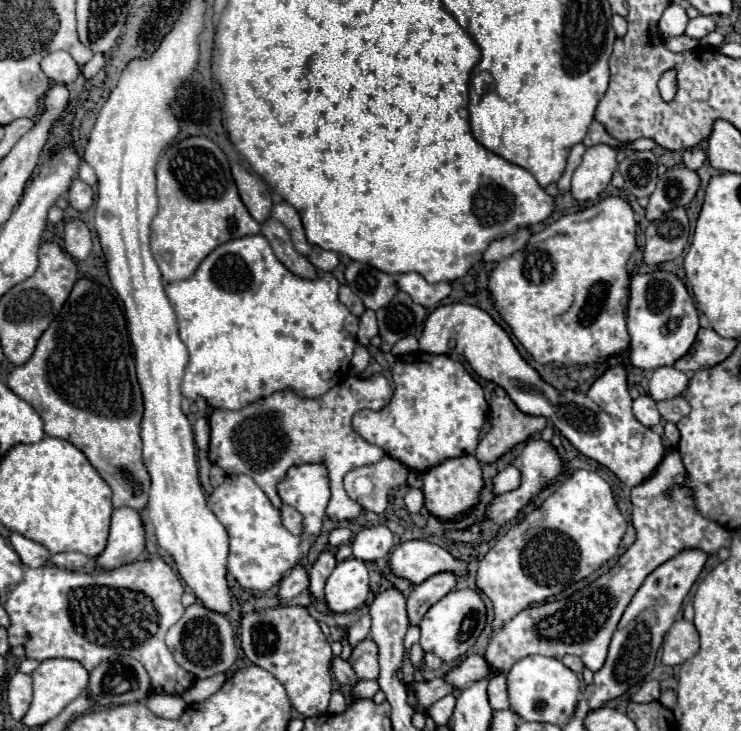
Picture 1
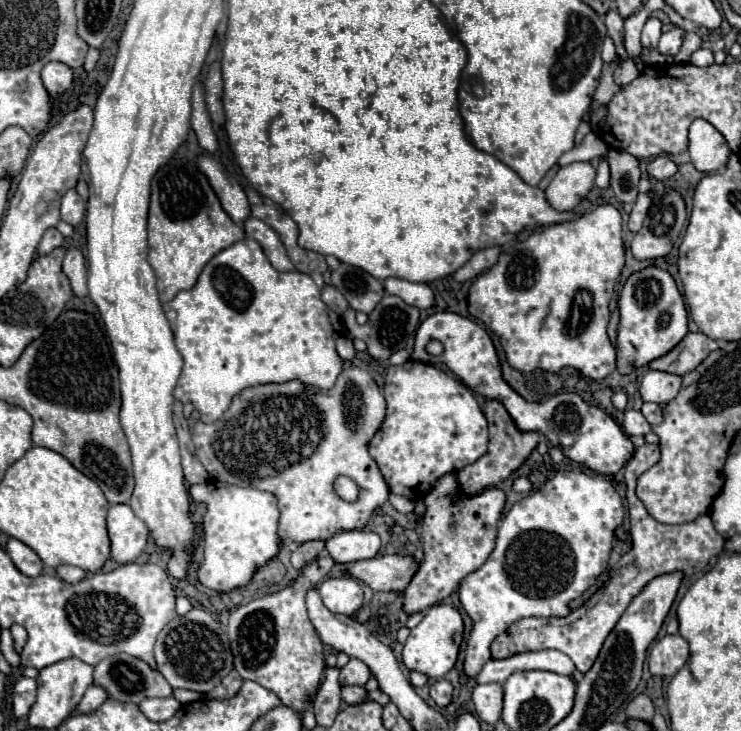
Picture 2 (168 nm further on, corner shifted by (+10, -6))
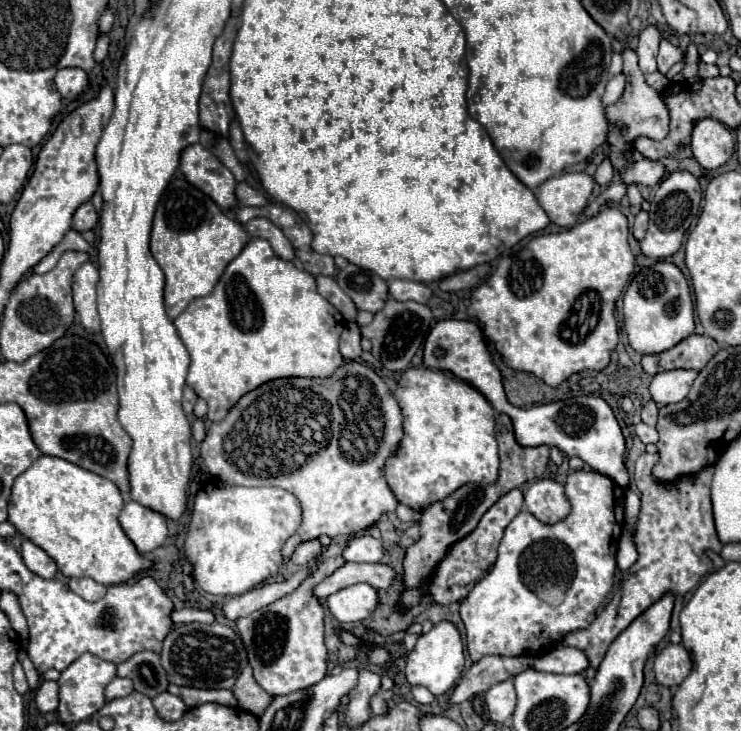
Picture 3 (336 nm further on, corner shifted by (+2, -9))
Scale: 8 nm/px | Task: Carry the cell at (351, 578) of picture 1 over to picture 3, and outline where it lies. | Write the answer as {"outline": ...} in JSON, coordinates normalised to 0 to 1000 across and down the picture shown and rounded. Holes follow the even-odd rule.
{"outline":[[[497,798],[464,803],[443,817],[445,839],[462,852],[480,852],[497,847],[510,828],[507,806]]]}

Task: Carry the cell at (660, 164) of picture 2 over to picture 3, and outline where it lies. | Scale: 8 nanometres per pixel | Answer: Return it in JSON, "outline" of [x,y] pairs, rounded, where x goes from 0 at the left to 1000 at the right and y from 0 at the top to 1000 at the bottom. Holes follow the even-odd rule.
{"outline":[[[866,218],[856,223],[845,223],[839,248],[842,250],[858,250],[858,253],[872,253],[872,256],[885,256],[899,239],[899,228],[893,220],[880,220],[880,218]]]}

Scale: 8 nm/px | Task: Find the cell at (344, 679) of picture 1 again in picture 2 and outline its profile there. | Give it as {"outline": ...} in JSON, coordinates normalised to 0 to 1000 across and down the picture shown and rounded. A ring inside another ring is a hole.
{"outline":[[[464,938],[462,941],[462,955],[470,963],[486,963],[486,960],[491,960],[497,955],[497,947],[489,938]]]}

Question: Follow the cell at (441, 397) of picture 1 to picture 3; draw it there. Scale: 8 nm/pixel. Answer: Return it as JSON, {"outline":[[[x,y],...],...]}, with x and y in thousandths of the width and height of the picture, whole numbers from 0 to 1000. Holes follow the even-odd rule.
{"outline":[[[551,502],[537,521],[532,543],[545,568],[545,598],[537,606],[534,622],[521,628],[518,647],[524,666],[540,688],[556,694],[559,699],[570,699],[580,688],[605,680],[629,661],[656,663],[672,655],[672,603],[667,590],[669,562],[637,527],[599,508],[578,502]]]}

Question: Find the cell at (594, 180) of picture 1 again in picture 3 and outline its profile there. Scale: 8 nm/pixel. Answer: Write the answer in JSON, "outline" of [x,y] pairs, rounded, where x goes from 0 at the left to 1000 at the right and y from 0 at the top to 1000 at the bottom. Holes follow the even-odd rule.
{"outline":[[[791,234],[758,237],[734,248],[723,259],[723,269],[742,302],[756,311],[769,311],[794,278],[802,259],[802,242]]]}

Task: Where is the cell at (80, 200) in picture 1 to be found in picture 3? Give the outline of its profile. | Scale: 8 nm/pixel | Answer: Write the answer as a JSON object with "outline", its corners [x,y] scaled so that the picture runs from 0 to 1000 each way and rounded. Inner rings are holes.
{"outline":[[[121,275],[111,278],[111,280],[103,286],[97,305],[100,305],[97,311],[100,311],[103,316],[119,316],[119,313],[127,313],[127,311],[130,311],[130,305],[132,305],[132,291],[130,291],[130,286],[124,283]]]}

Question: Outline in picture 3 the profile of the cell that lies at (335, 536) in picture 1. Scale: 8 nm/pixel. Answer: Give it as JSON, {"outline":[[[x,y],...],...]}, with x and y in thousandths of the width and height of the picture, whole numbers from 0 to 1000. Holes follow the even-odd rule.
{"outline":[[[421,737],[421,740],[413,740],[413,743],[399,748],[399,754],[394,759],[394,767],[399,773],[410,776],[410,773],[421,773],[432,759],[435,759],[435,743],[429,737]]]}

